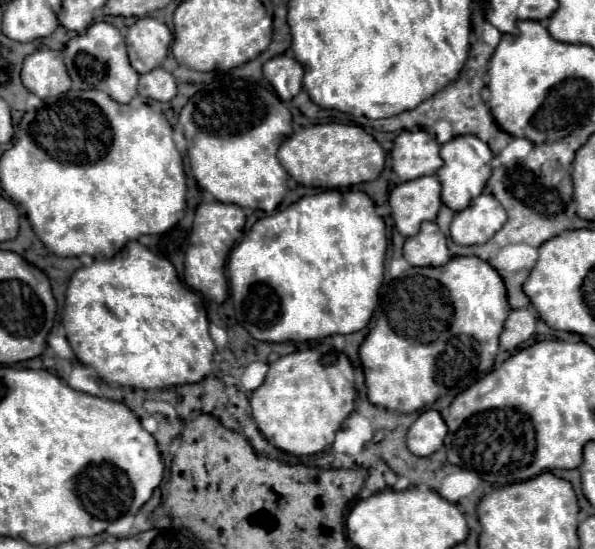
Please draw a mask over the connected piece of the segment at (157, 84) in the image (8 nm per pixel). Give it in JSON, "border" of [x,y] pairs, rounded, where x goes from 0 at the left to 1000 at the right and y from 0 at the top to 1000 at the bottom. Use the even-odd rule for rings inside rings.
{"border":[[[261,124],[234,142],[234,171],[264,186],[284,186],[297,171],[297,146],[274,124]]]}

